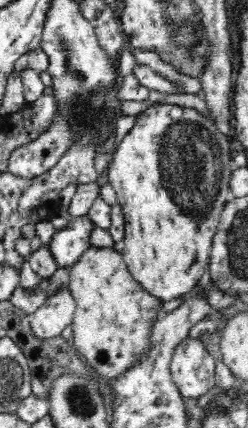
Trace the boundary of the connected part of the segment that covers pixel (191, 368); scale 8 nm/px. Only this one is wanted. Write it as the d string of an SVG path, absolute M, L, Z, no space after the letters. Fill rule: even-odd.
M185 337L171 356L170 374L182 396L199 398L215 387L215 359L197 337Z

